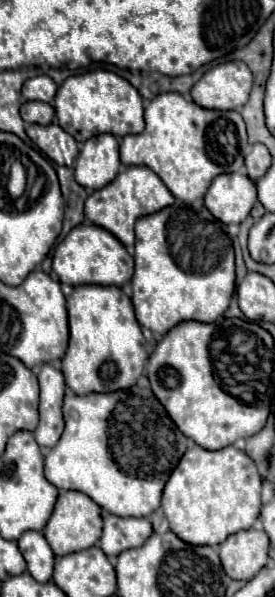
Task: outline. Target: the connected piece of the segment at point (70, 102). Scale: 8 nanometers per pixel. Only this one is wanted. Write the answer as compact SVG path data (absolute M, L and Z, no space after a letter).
M88 71L68 77L56 93L54 109L58 125L78 143L84 143L100 133L124 137L144 131L144 107L140 93L112 71Z

